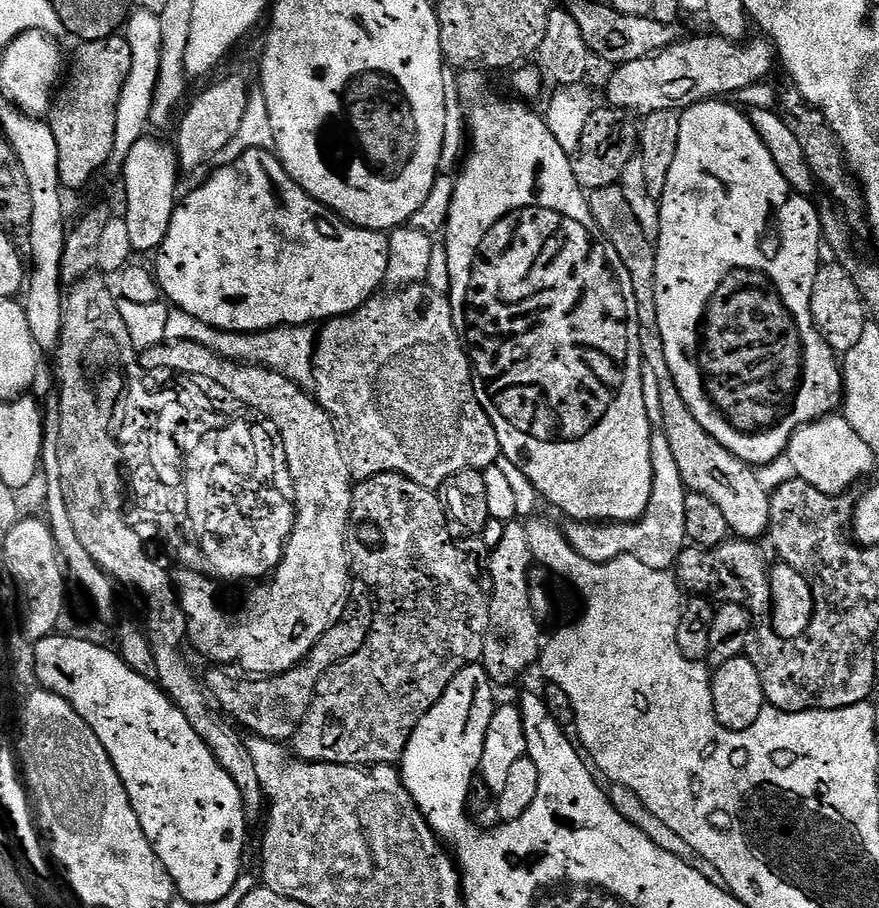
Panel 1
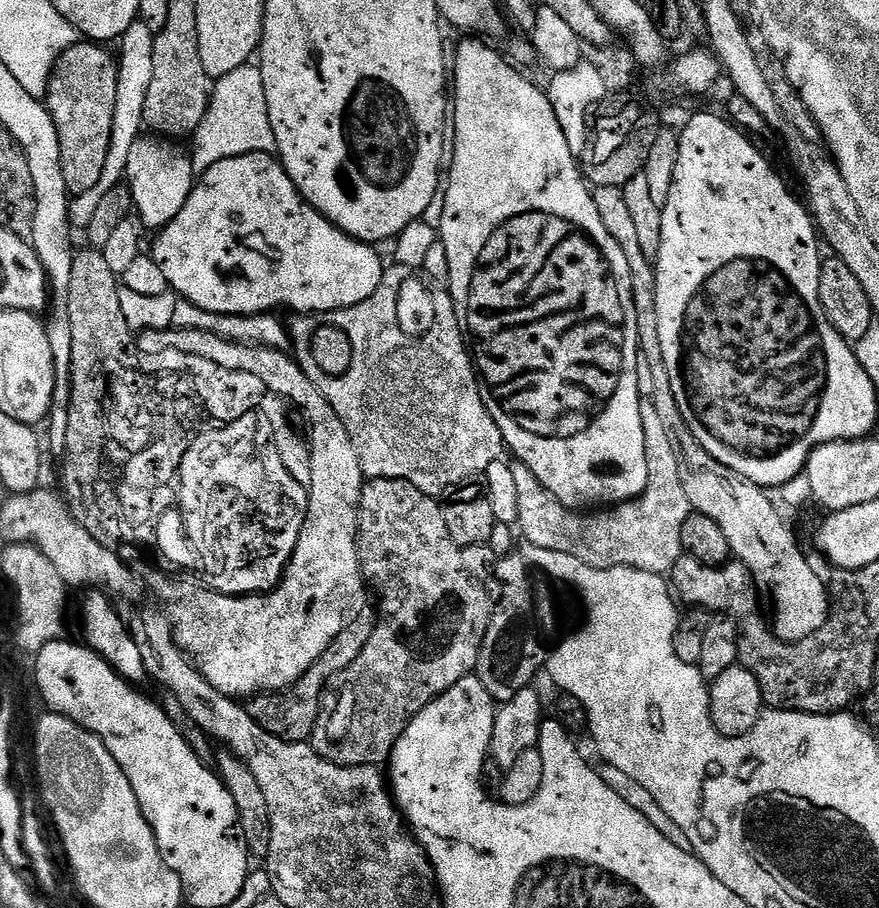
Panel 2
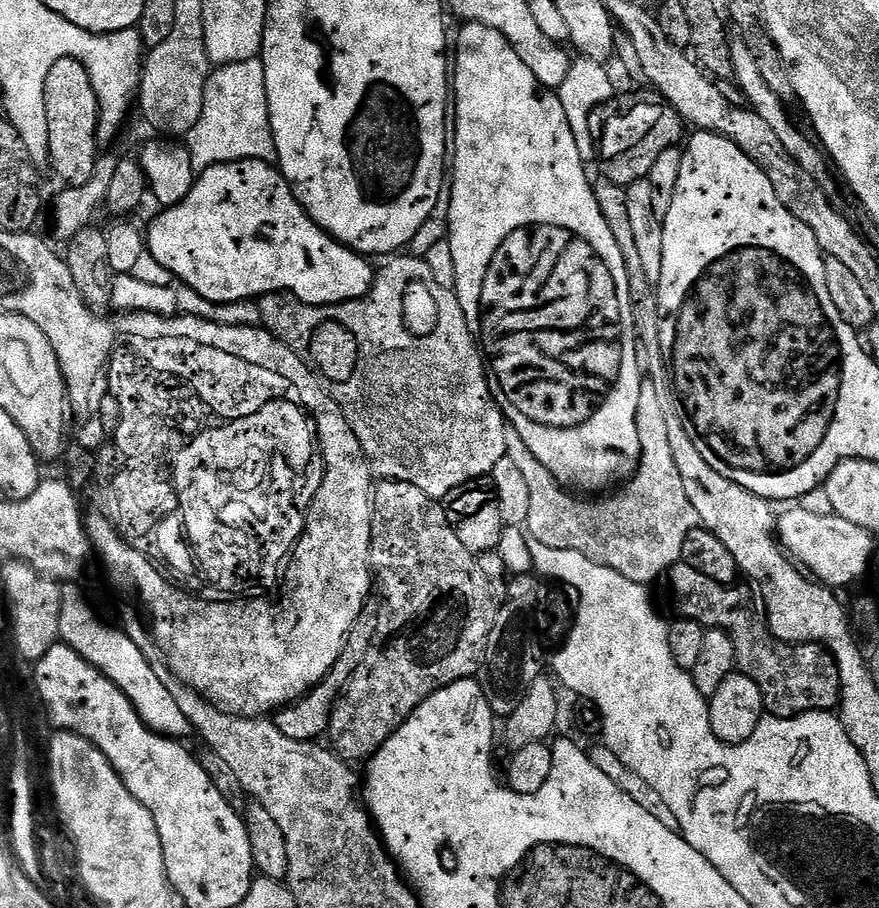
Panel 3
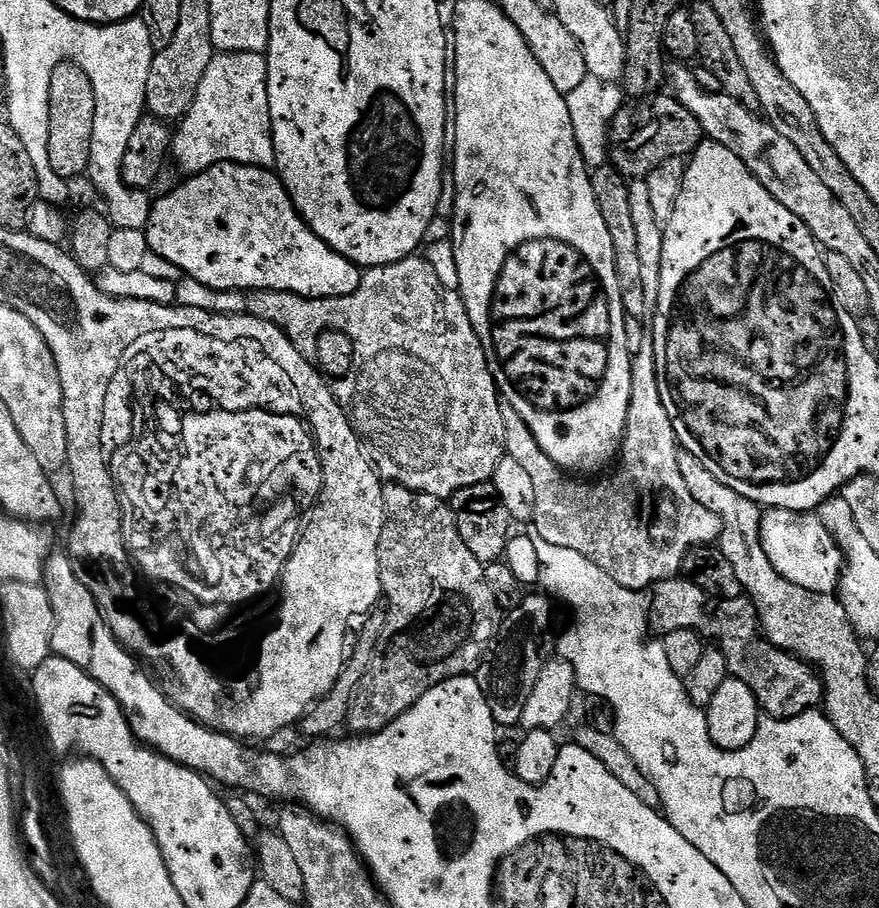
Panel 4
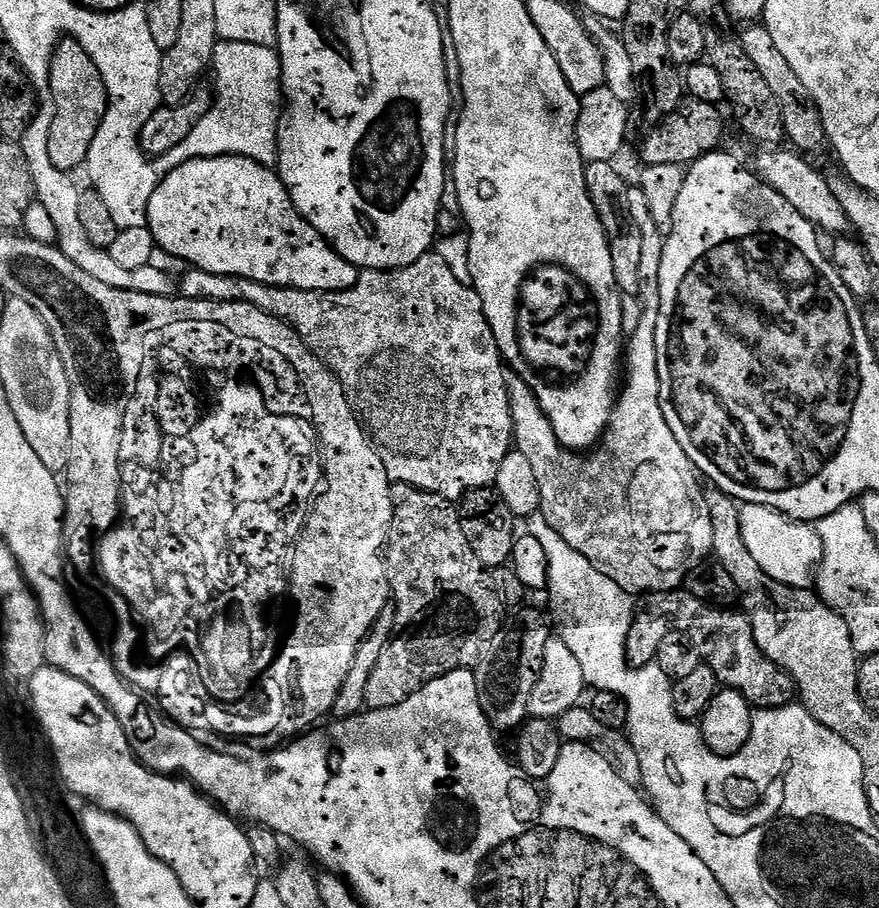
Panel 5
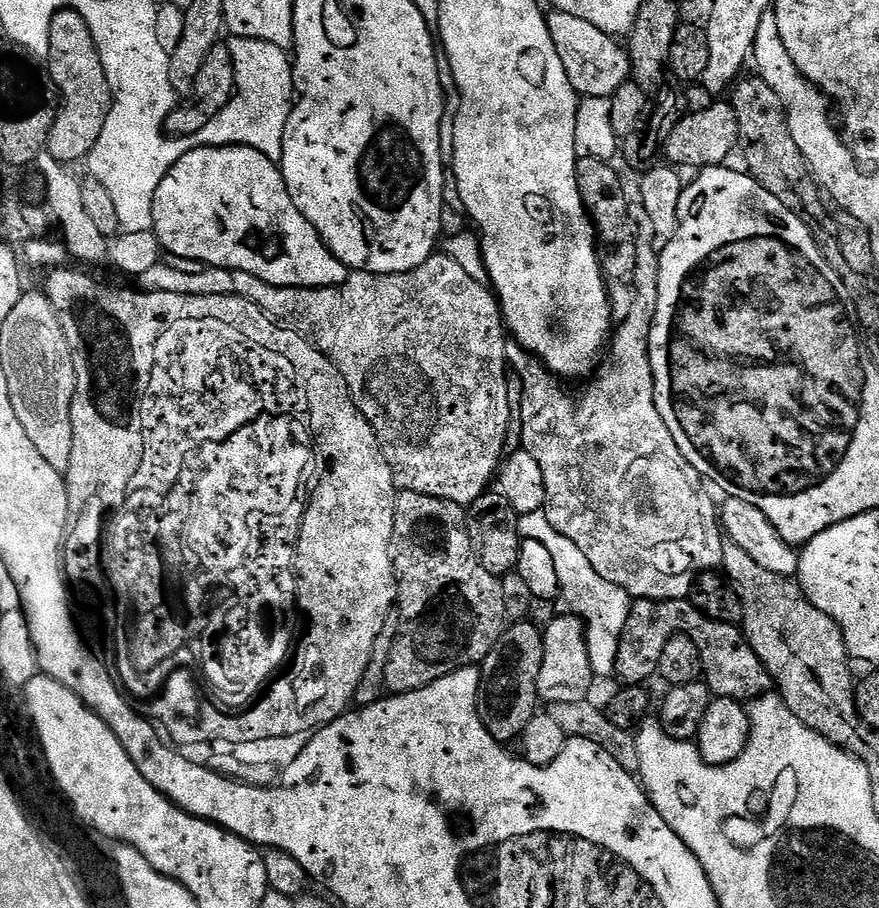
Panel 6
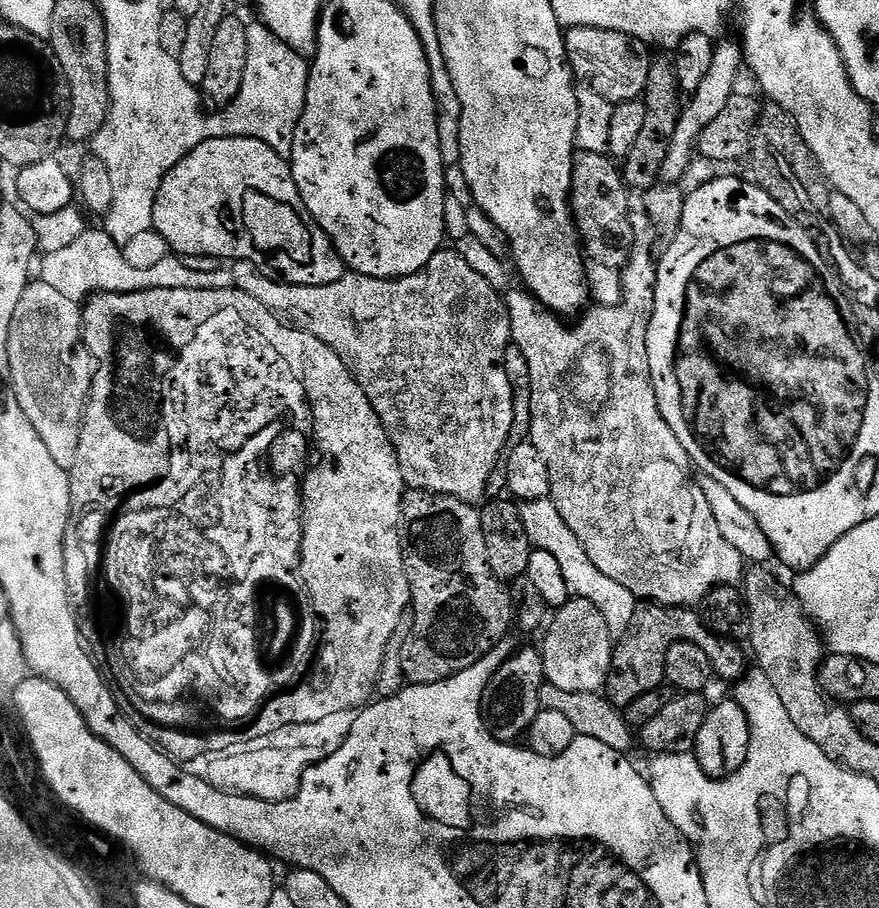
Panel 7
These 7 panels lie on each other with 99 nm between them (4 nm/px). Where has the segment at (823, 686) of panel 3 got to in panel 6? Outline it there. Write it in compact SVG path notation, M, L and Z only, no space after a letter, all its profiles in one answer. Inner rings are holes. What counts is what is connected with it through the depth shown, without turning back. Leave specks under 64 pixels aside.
M688 598L682 600L636 600L633 603L632 612L626 618L626 626L620 635L620 645L616 655L615 679L620 679L619 683L624 686L647 685L649 683L647 680L659 673L662 650L666 650L666 642L670 642L670 638L675 636L689 636L691 640L696 641L700 645L709 665L724 664L724 689L722 689L722 695L726 698L751 702L757 700L759 696L769 695L773 691L772 676L766 670L762 658L758 658L758 654L754 654L748 637L744 635L743 631L735 624L722 624L715 628L712 619L706 614L702 614L702 610L698 610L691 599Z

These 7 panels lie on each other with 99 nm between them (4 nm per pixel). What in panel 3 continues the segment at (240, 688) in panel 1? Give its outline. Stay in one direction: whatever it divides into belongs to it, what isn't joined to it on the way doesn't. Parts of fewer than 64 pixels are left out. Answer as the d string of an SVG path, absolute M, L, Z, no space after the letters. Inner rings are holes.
M369 598L364 604L362 614L348 632L348 638L344 641L342 654L338 654L338 662L334 662L334 666L326 674L326 678L322 678L322 682L318 682L313 686L295 704L287 704L285 708L281 708L275 713L275 726L278 730L282 730L282 734L286 734L286 738L294 738L294 742L306 742L307 740L316 742L327 733L330 726L330 718L334 714L336 703L340 700L342 693L344 693L344 687L350 682L354 670L358 670L362 658L366 658L366 650L372 645L380 610L381 605L375 599Z

